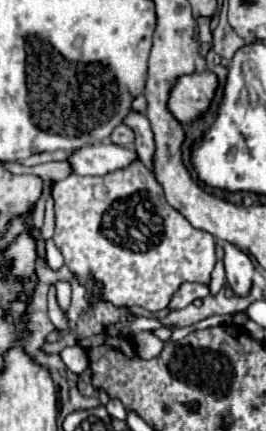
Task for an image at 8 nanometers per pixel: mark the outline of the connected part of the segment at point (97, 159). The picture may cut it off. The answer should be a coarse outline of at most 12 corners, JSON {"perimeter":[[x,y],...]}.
{"perimeter":[[113,143],[77,149],[69,163],[77,175],[125,169],[137,153]]}

